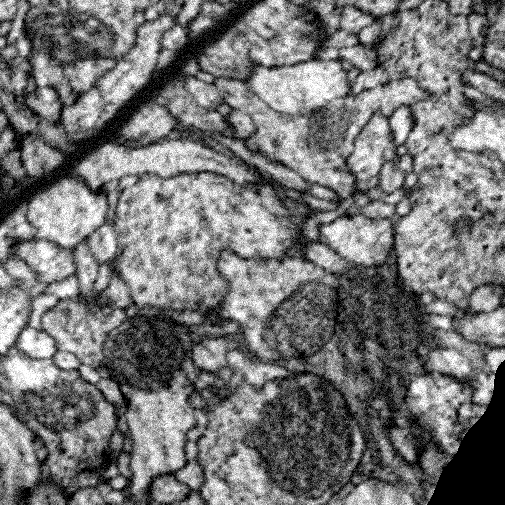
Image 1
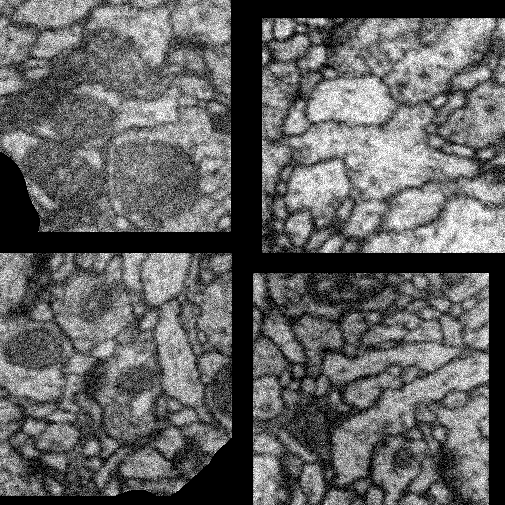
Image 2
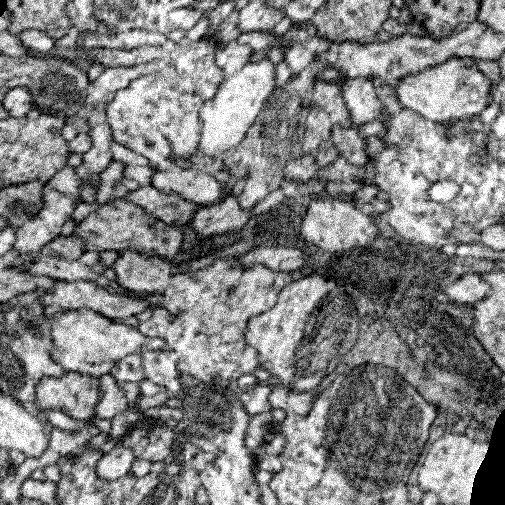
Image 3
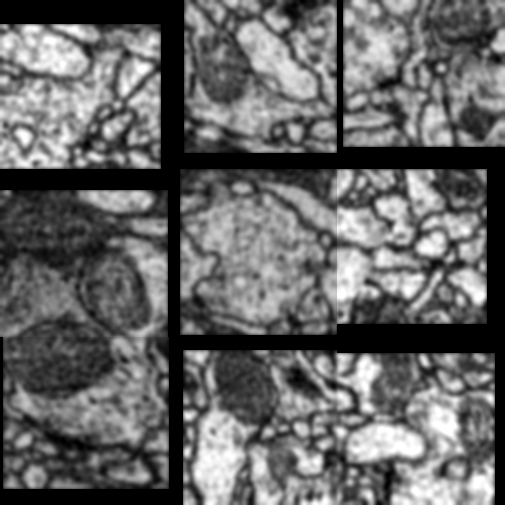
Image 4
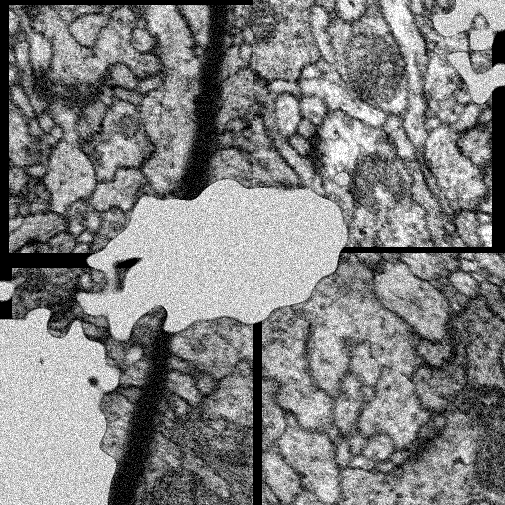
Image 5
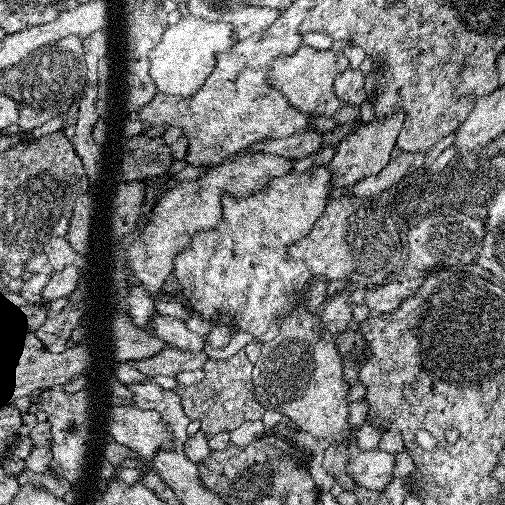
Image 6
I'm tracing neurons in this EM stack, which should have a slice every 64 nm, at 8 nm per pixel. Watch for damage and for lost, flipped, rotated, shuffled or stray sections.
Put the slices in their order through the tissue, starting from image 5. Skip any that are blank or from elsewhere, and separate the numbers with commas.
5, 2, 6, 1, 4, 3

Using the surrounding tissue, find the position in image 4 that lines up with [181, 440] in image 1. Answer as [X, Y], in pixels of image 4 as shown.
[201, 447]

